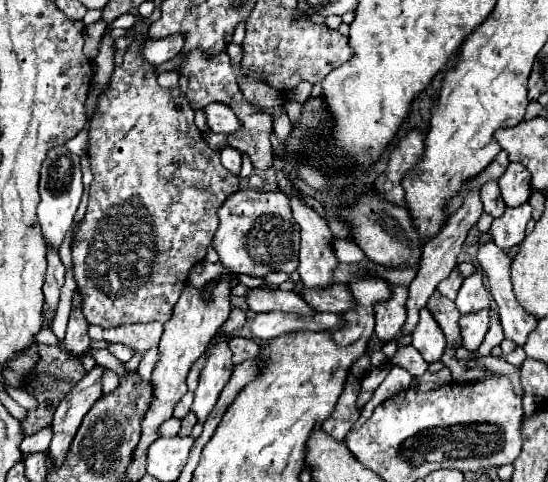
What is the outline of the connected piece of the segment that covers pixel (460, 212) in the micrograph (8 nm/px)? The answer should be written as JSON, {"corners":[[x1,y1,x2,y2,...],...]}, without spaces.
{"corners":[[501,151,501,153,495,157,495,161,493,161,489,167,485,167,485,169,481,171,481,175,479,175,479,177,475,177,475,179,473,179,473,183,469,185,467,195,465,195,465,199,463,199,461,207,459,207,459,209,449,217,449,223,441,229,441,233,439,233,435,239,427,241,427,243,423,245,423,255,421,255,419,273,417,273,417,277,413,279,413,283,409,285,407,321,405,321,405,325,403,325,403,329,401,329,401,331,409,331,409,333,413,333,413,329,415,329,415,325,417,325,417,321,419,321,419,309,427,305,427,301,429,301,429,297,433,295,433,291,437,289,439,281,443,281,445,277,449,277,449,273,451,273,451,271,453,271,453,267,457,265,457,255,461,253,461,245,463,245,463,241,465,241,465,237,467,237,469,229,479,221,479,217,481,217,481,213,483,213,483,203,481,203,481,195,479,195,481,185,485,185,485,181,499,179,499,177,505,173,507,165,509,165,507,153,505,153,505,151]]}

